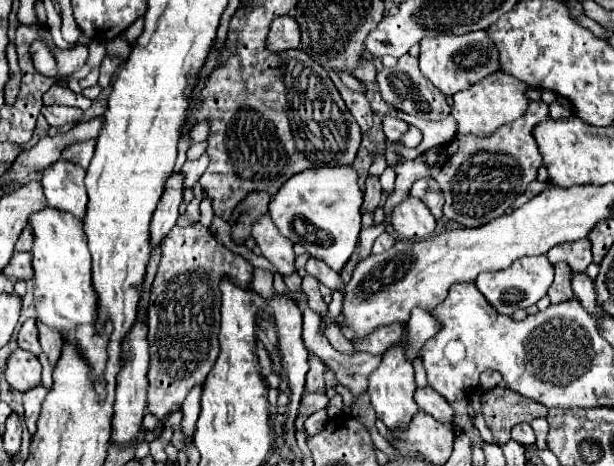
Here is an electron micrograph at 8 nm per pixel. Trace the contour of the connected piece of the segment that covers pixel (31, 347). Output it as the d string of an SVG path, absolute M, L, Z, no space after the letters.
M28 319L28 321L20 327L16 339L18 339L18 347L28 349L28 351L34 353L36 357L42 353L40 343L38 343L38 331L36 331L36 321L34 321L34 319Z

